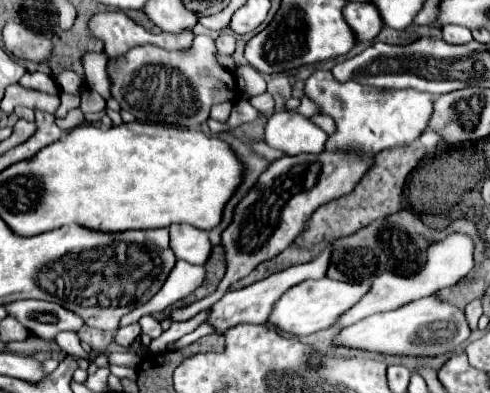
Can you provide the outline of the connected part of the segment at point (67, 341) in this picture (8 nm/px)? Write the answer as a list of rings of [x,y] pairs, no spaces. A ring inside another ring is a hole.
[[[65,331],[65,333],[59,333],[57,335],[57,345],[69,353],[69,355],[76,355],[83,359],[88,359],[88,354],[81,347],[81,341],[79,341],[79,333],[75,331]]]

